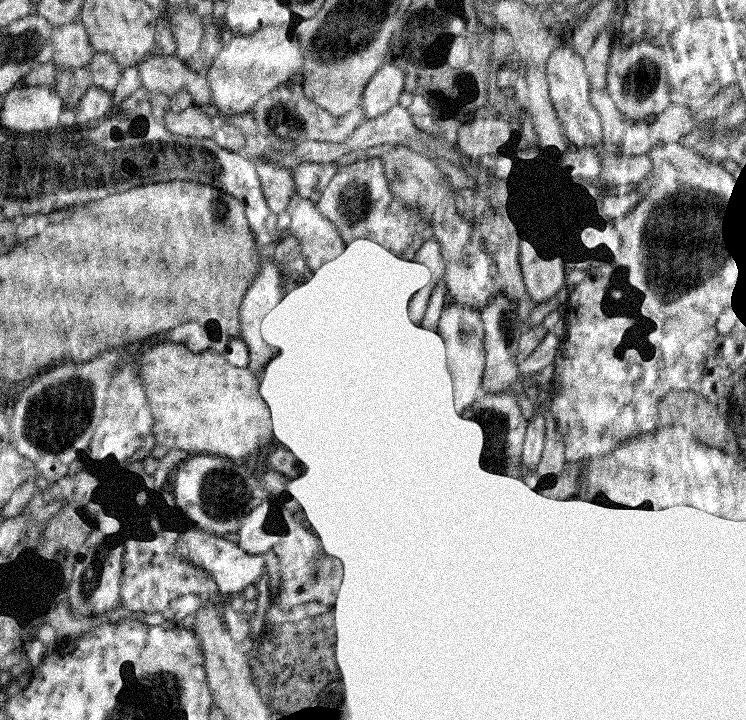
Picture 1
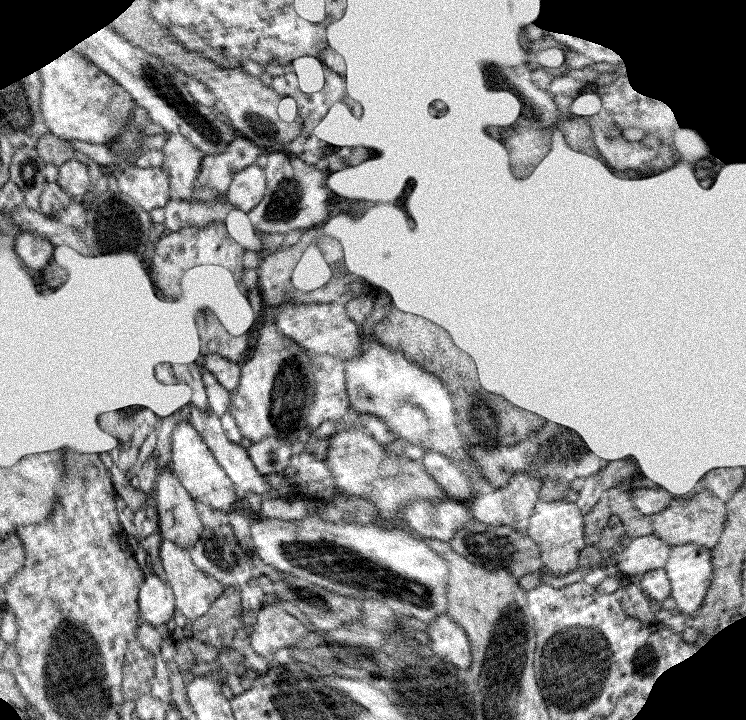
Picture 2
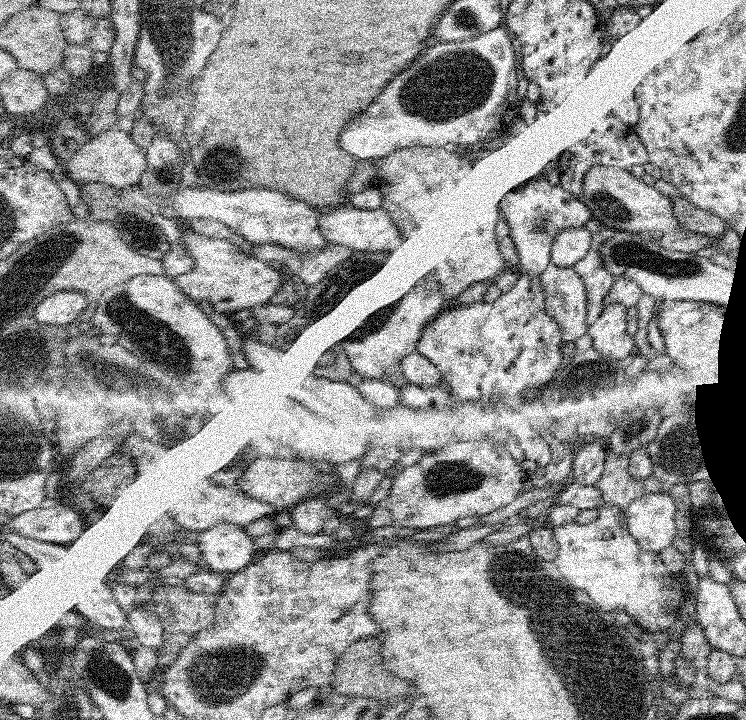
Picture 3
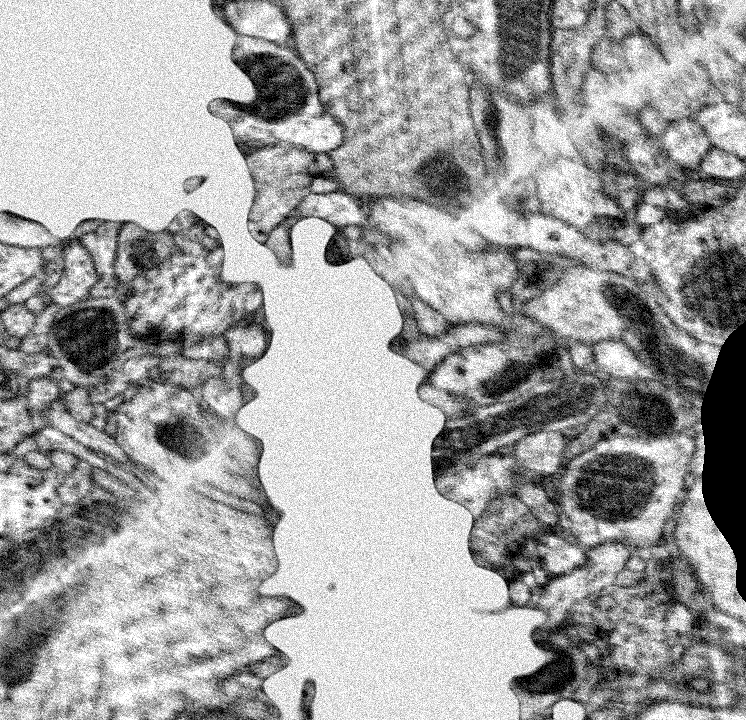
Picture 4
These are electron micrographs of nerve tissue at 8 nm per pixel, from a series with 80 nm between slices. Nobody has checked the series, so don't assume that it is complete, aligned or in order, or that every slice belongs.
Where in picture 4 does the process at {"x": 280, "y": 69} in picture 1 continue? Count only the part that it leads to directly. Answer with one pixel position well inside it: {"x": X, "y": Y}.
{"x": 572, "y": 192}

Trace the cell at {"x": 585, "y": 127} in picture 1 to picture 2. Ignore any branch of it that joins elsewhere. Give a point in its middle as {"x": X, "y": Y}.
{"x": 298, "y": 714}

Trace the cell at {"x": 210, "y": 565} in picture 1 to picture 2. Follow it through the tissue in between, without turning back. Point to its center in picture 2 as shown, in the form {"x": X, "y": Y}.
{"x": 216, "y": 171}

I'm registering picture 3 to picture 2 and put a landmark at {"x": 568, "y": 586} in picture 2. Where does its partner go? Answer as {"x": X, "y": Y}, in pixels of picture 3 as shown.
{"x": 50, "y": 182}

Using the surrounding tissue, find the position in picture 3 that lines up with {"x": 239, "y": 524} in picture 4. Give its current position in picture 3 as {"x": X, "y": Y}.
{"x": 406, "y": 548}

